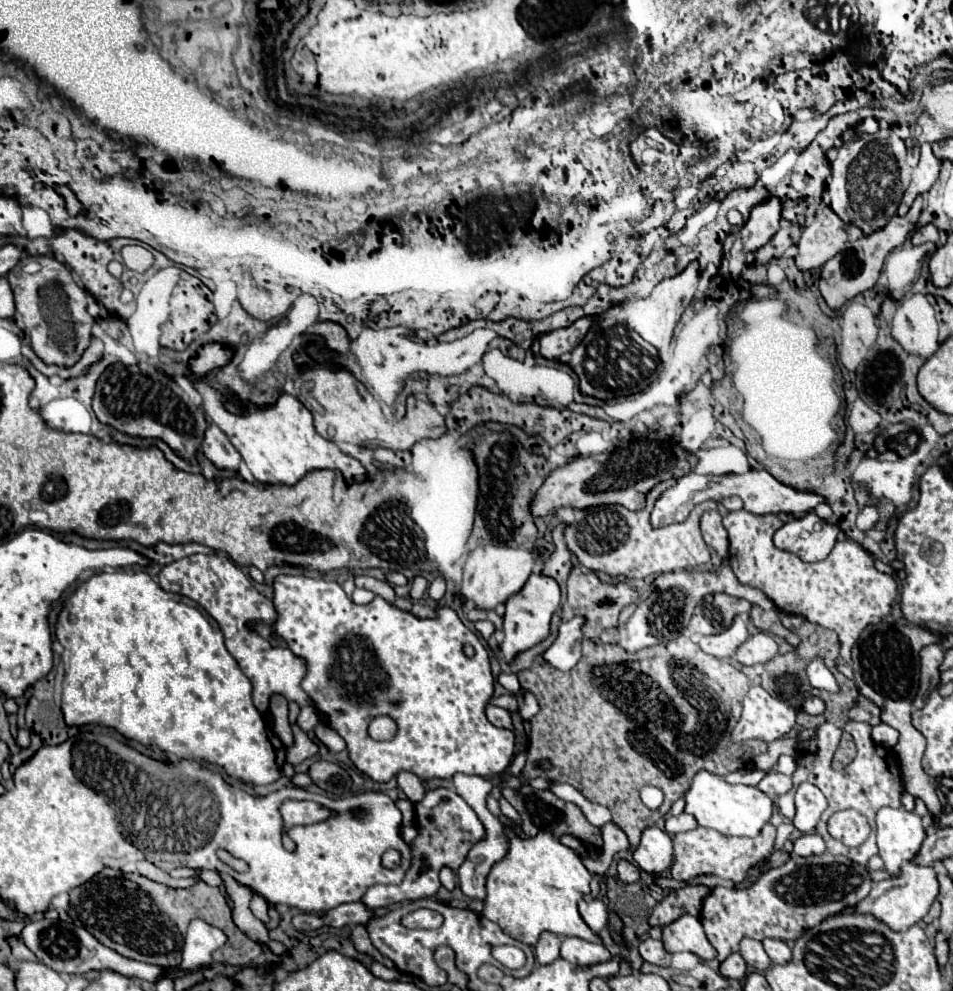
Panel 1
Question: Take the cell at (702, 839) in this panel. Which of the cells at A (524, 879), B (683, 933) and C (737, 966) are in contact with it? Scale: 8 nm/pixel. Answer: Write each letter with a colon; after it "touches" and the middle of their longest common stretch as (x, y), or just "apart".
A: apart
B: apart
C: apart

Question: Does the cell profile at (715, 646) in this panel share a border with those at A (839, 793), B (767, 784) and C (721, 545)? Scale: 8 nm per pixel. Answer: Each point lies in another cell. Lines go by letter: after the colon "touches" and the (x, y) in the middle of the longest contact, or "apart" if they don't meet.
A: apart
B: apart
C: apart

